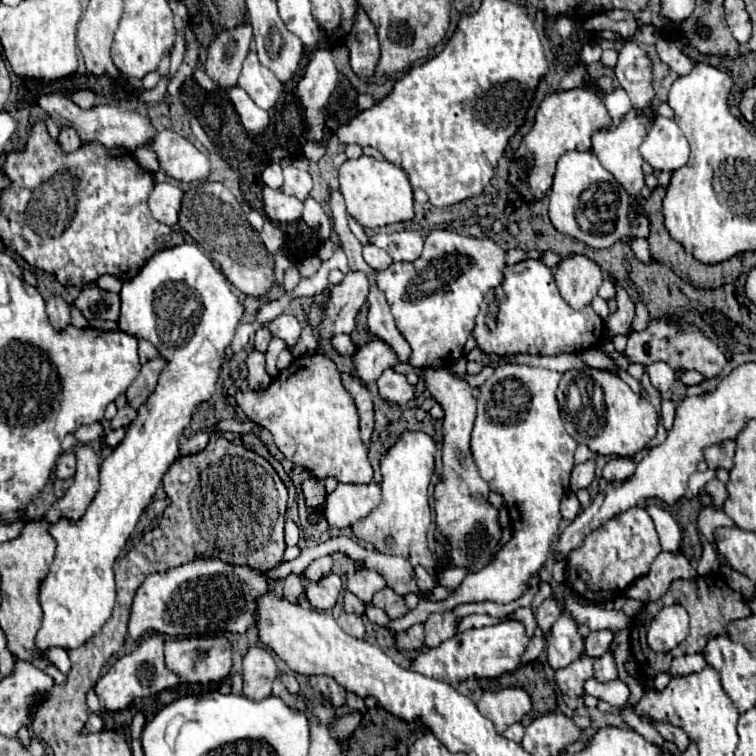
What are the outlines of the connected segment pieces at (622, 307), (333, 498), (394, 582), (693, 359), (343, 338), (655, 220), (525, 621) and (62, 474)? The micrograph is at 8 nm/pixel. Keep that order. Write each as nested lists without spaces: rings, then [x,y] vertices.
[[[616,286],[618,288],[618,296],[616,296],[616,302],[618,302],[618,310],[614,314],[610,314],[604,324],[606,324],[606,330],[610,336],[616,336],[616,334],[624,334],[628,336],[632,332],[632,320],[634,320],[634,302],[628,298],[628,294],[624,292],[622,286]]]
[[[338,484],[326,498],[326,520],[332,528],[348,528],[356,520],[368,516],[380,504],[380,486],[370,484]]]
[[[344,536],[328,538],[326,542],[320,542],[320,544],[316,544],[316,546],[314,546],[314,542],[310,542],[310,540],[302,540],[302,542],[300,542],[300,556],[298,556],[296,560],[292,560],[292,562],[282,562],[278,568],[274,568],[272,572],[268,572],[268,576],[270,576],[272,580],[276,580],[276,578],[288,576],[288,572],[300,572],[300,574],[302,574],[304,568],[308,568],[308,564],[310,564],[312,560],[322,558],[322,556],[326,556],[326,554],[334,554],[334,552],[344,552],[344,554],[348,554],[352,560],[362,562],[366,568],[370,568],[370,570],[374,570],[374,572],[380,572],[380,574],[384,576],[386,584],[388,584],[396,594],[402,594],[402,596],[404,596],[404,594],[408,594],[408,592],[414,592],[414,594],[422,596],[422,592],[420,592],[418,586],[416,586],[414,570],[412,570],[412,566],[410,566],[404,558],[376,552],[376,550],[372,550],[372,548],[368,548],[368,546],[362,546],[362,544],[358,544],[358,542],[350,540],[350,538],[344,538]]]
[[[650,320],[648,328],[644,332],[628,336],[624,356],[630,364],[640,362],[640,364],[650,366],[652,362],[662,360],[662,362],[668,362],[676,370],[698,370],[706,378],[718,376],[722,372],[722,368],[726,366],[726,356],[718,350],[718,346],[714,342],[710,342],[706,336],[702,336],[702,332],[696,326],[686,324],[686,326],[676,328],[670,322],[660,324],[660,322],[654,322],[654,320]]]
[[[334,334],[332,344],[334,344],[334,348],[336,348],[342,356],[350,356],[350,354],[356,350],[356,346],[354,346],[352,340],[350,340],[350,336],[346,336],[346,334]]]
[[[658,186],[658,188],[652,190],[652,196],[644,202],[644,216],[646,216],[648,222],[650,222],[650,238],[648,238],[647,241],[648,244],[650,244],[650,254],[652,254],[652,258],[654,258],[656,262],[660,262],[660,264],[672,268],[676,276],[680,276],[682,280],[690,282],[690,284],[696,286],[696,288],[720,288],[720,286],[724,286],[724,284],[734,282],[734,280],[740,276],[740,270],[742,270],[738,258],[730,258],[730,260],[722,262],[720,266],[706,266],[706,264],[698,262],[692,254],[686,254],[684,248],[668,236],[668,230],[664,228],[664,216],[662,216],[662,200],[664,200],[664,194],[666,194],[666,190],[664,190],[662,186]]]
[[[521,607],[508,616],[510,620],[520,621],[526,629],[526,635],[532,639],[534,637],[534,630],[536,622],[534,613],[530,607]]]
[[[72,450],[64,452],[56,464],[56,476],[60,480],[66,480],[66,478],[72,478],[76,472],[76,454]]]

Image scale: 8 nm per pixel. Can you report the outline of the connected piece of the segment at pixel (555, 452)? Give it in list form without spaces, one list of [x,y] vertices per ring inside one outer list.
[[[502,366],[496,368],[494,374],[480,386],[480,396],[476,400],[478,404],[478,414],[476,414],[476,424],[472,430],[472,440],[470,440],[470,452],[474,458],[474,464],[480,472],[480,476],[488,482],[492,492],[498,492],[512,518],[512,540],[502,546],[502,550],[496,554],[496,558],[484,566],[480,572],[474,572],[464,578],[464,582],[444,600],[444,602],[430,602],[430,600],[420,600],[416,610],[410,610],[404,618],[392,620],[388,630],[402,632],[410,628],[416,620],[426,620],[428,614],[432,612],[444,612],[452,610],[458,604],[464,602],[512,602],[520,598],[526,592],[526,584],[532,574],[538,574],[542,566],[546,564],[548,556],[552,554],[552,544],[556,542],[558,536],[558,526],[560,526],[560,500],[568,492],[570,484],[570,472],[574,468],[574,452],[578,442],[566,432],[560,408],[556,402],[556,388],[560,382],[560,374],[544,368],[532,368],[532,366]]]

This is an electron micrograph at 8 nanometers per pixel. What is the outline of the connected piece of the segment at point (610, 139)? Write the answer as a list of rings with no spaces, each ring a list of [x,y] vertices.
[[[634,110],[622,120],[622,124],[616,130],[600,130],[592,138],[592,152],[598,156],[602,166],[614,174],[614,178],[626,188],[626,192],[634,198],[640,198],[640,190],[644,188],[644,174],[642,174],[642,156],[638,152],[644,136],[648,134],[648,120],[640,118]]]

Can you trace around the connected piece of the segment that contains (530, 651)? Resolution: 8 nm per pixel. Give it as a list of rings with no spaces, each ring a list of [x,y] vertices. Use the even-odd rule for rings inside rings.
[[[534,638],[528,646],[526,646],[526,650],[524,650],[524,654],[522,654],[522,664],[526,664],[526,662],[532,662],[532,660],[536,660],[538,658],[538,654],[542,652],[542,648],[544,648],[544,644],[546,644],[546,638]]]

